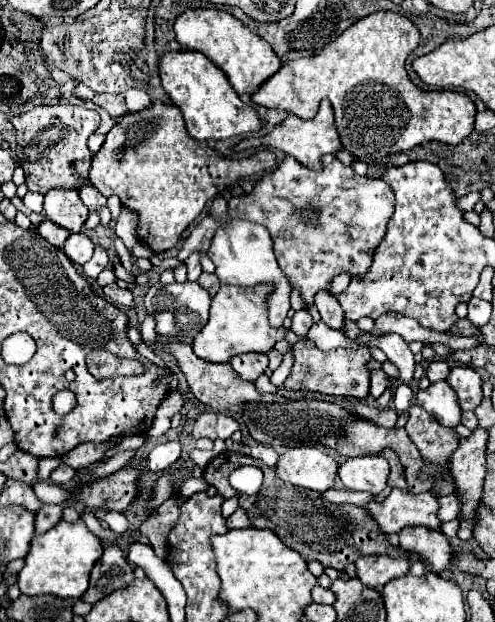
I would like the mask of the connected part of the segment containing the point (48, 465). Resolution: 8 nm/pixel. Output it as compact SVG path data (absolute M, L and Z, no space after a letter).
M41 459L39 461L39 479L49 479L49 473L61 465L61 459Z

